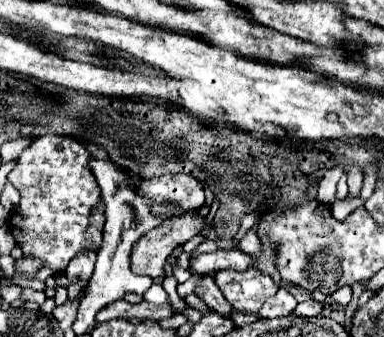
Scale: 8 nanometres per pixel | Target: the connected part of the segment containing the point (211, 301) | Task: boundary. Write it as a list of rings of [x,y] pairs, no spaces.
[[[203,275],[201,283],[195,287],[195,295],[211,309],[215,309],[219,315],[227,317],[227,313],[231,313],[231,305],[225,301],[223,293],[219,291],[219,287],[215,285],[215,279],[211,275]]]

